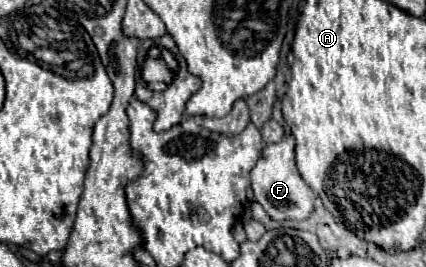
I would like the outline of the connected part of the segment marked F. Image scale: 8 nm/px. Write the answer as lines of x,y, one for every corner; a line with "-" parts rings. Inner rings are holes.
284,135
282,141
266,145
262,151
262,157
250,171
250,183
254,191
254,201
264,207
264,211
274,219
274,221
302,221
312,213
314,207
314,191
304,183
300,177
296,163
294,163
294,137

